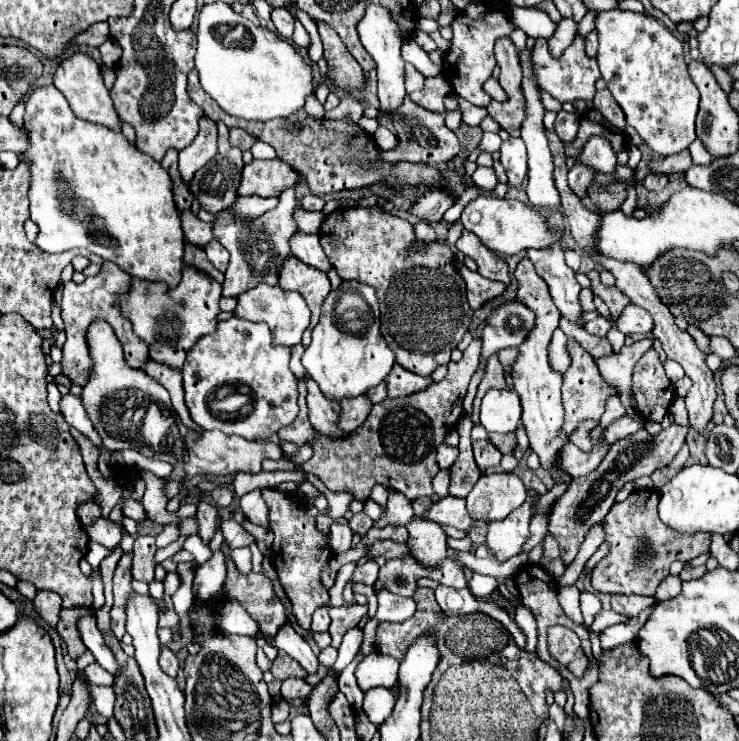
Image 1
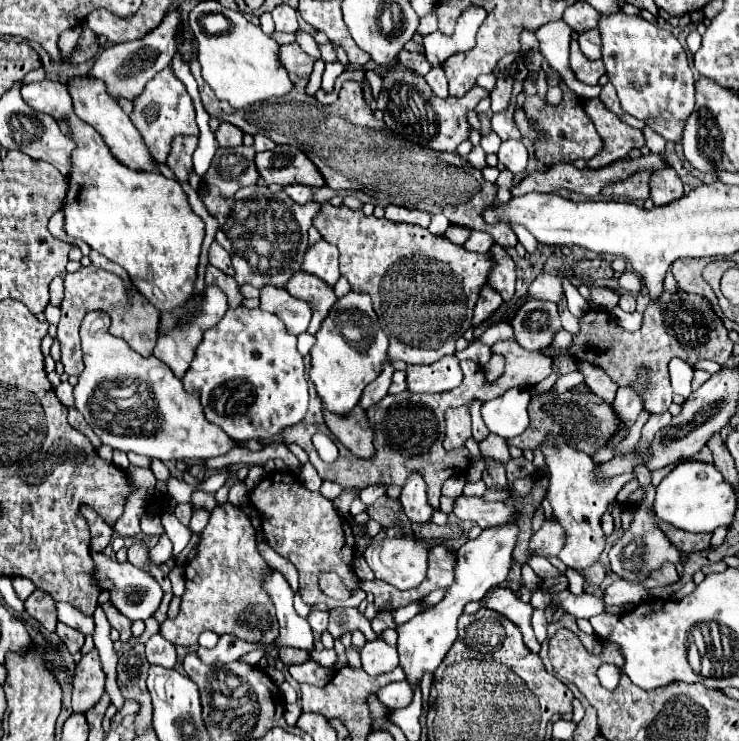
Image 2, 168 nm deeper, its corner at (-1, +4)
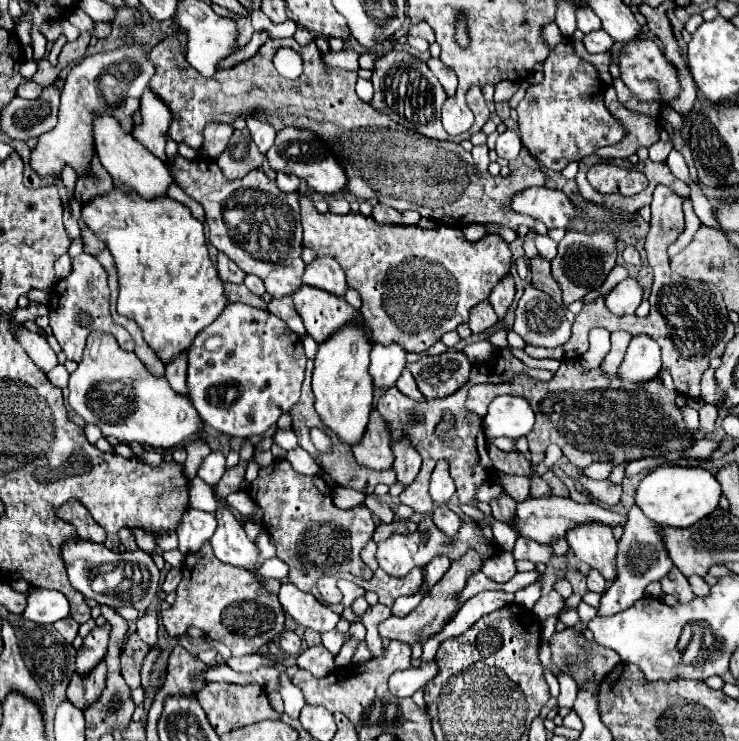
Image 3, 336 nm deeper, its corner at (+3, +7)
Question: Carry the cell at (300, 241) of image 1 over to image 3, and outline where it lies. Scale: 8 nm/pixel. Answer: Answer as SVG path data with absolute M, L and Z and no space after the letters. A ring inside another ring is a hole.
M318 256L316 260L312 260L304 270L302 282L322 288L326 292L332 292L336 296L344 296L348 288L344 272L332 256Z

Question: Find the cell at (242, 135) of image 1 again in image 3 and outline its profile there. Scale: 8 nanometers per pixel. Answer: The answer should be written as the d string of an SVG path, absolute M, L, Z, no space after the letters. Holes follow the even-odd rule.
M218 122L208 124L204 128L204 144L202 144L206 154L210 154L210 158L218 158L226 148L232 132L234 128L230 124L218 124Z

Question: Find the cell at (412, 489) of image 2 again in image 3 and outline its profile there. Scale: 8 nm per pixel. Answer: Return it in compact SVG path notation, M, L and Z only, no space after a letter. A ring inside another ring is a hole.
M400 440L394 444L394 470L398 474L398 482L408 488L418 472L420 472L420 464L422 464L422 458L418 456L418 452L414 452L414 448L410 448L410 444L406 444L406 440Z

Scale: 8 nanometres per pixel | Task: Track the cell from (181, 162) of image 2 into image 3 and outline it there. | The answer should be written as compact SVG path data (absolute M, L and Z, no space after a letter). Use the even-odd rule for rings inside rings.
M176 30L172 36L166 36L160 44L156 44L150 52L150 58L156 64L156 74L150 80L150 88L154 88L154 92L158 92L158 96L162 96L162 100L166 100L166 104L170 104L170 110L174 112L174 124L170 124L170 138L176 144L186 144L188 148L198 150L202 146L202 130L206 124L210 122L226 122L232 124L236 120L236 116L248 118L254 116L260 122L264 120L266 124L274 126L276 132L292 126L296 130L310 130L314 132L318 138L322 138L326 142L326 146L330 148L330 152L336 156L336 160L340 162L340 166L346 172L346 190L352 192L356 198L362 200L370 200L376 198L382 204L396 208L396 210L418 210L424 218L432 218L432 220L440 220L446 226L456 226L456 228L466 228L470 224L500 224L500 226L508 226L512 230L518 230L518 226L526 224L528 228L534 228L534 220L530 220L528 216L520 216L516 212L506 212L502 208L502 204L510 204L510 196L522 188L530 188L530 186L546 186L546 174L542 168L528 168L528 166L520 166L514 172L510 172L506 178L502 176L490 176L490 172L480 172L474 166L474 160L470 156L470 152L466 152L460 144L454 142L438 142L438 140L430 140L418 132L410 132L406 128L402 128L400 124L394 124L388 116L384 116L382 112L378 112L376 108L370 108L368 102L360 100L354 92L354 84L358 80L356 72L346 72L346 70L334 70L330 74L322 74L324 64L322 64L322 54L318 52L316 44L308 44L308 46L298 46L294 38L276 38L276 40L268 40L256 56L236 64L234 68L222 68L222 72L218 72L218 76L214 76L214 80L206 80L202 76L198 76L198 72L194 72L194 68L190 68L190 64L186 62L186 32L184 30ZM280 46L290 46L294 48L302 60L304 60L304 72L300 78L296 80L288 80L284 76L278 74L278 70L272 64L272 58L276 54L276 50Z

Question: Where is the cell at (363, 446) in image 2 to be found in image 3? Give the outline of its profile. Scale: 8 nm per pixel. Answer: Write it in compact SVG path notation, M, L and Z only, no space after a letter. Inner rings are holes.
M378 410L370 412L370 422L366 426L366 432L362 440L352 446L352 454L358 464L374 470L384 470L392 466L394 454L390 450L390 436Z

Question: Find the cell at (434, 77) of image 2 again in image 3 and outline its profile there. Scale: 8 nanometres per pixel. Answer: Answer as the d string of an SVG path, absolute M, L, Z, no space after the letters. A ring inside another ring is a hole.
M430 58L426 64L434 72L434 76L438 78L438 82L442 84L444 92L448 96L454 96L454 88L456 88L456 76L454 76L454 72L450 68L446 68L438 58Z

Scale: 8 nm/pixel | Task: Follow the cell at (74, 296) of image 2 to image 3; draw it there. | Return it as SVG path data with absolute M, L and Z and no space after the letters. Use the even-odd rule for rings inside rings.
M80 254L72 258L72 272L70 276L62 278L60 282L54 284L50 290L50 328L56 336L56 340L62 346L62 352L66 354L68 360L78 362L82 358L82 350L86 344L86 336L94 330L98 332L108 332L116 336L118 344L122 350L134 350L134 340L132 336L118 324L112 322L110 310L108 310L108 300L110 300L110 290L108 290L108 274L100 266L100 262L90 256L90 254Z

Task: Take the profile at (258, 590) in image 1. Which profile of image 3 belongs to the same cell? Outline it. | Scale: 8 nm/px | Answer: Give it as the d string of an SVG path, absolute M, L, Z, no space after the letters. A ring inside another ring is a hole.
M204 542L198 552L186 556L182 582L176 592L176 602L160 612L164 628L172 638L182 638L190 626L196 626L204 630L206 636L226 644L232 650L232 656L244 656L258 652L282 634L284 612L278 596L258 588L258 584L254 584L254 580L250 580L240 568L222 564L214 556L210 542Z

